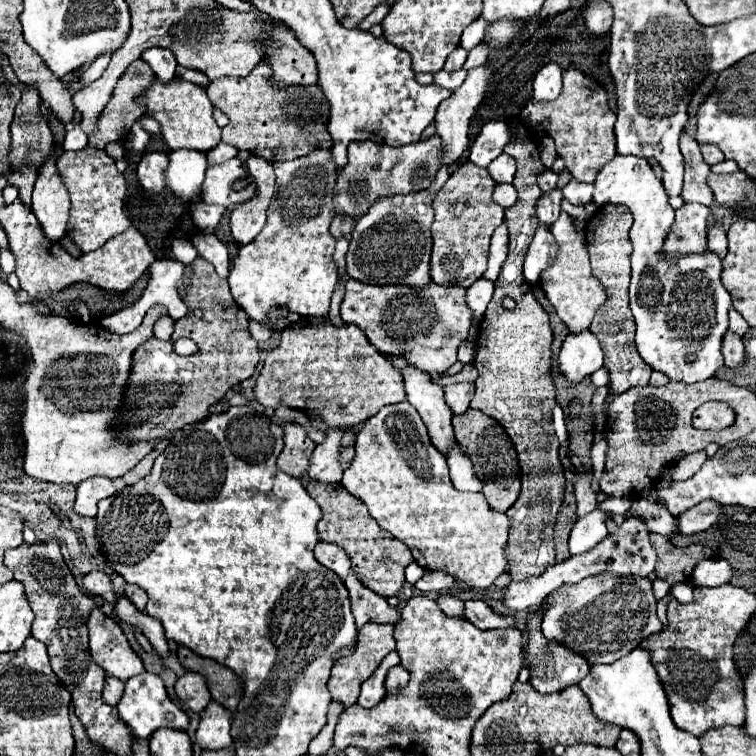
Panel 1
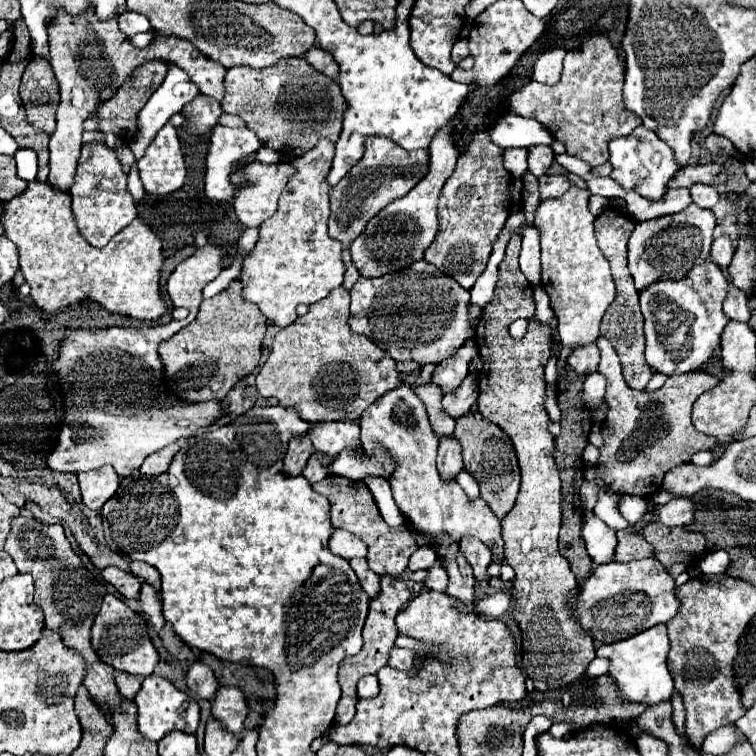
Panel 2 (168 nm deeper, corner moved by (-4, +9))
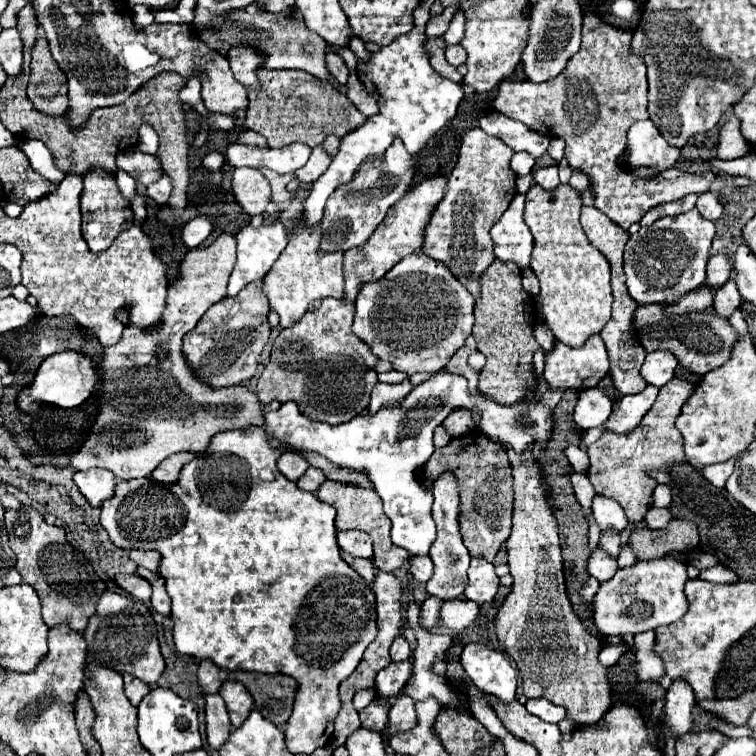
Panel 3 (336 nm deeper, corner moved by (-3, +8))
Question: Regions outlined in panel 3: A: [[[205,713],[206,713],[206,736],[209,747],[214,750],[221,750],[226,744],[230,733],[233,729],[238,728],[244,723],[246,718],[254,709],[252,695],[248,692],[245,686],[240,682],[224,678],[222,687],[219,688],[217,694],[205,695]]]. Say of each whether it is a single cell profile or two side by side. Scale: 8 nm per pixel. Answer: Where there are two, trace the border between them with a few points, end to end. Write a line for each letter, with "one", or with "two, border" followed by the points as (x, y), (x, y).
A: two, border (217, 694), (223, 699), (229, 722), (233, 728)

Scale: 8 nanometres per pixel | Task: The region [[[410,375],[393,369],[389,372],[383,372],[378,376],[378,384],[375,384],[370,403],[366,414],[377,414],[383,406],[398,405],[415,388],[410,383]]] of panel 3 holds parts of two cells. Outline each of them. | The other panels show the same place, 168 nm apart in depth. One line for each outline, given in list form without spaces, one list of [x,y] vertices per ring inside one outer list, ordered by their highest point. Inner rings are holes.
[[[393,369],[389,372],[383,372],[379,374],[378,380],[383,383],[399,384],[408,380],[410,375],[407,373],[402,373],[399,370]]]
[[[410,379],[399,384],[383,383],[379,381],[372,390],[366,414],[377,414],[383,406],[398,405],[406,399],[407,395],[410,394],[414,388],[415,386],[410,383]]]

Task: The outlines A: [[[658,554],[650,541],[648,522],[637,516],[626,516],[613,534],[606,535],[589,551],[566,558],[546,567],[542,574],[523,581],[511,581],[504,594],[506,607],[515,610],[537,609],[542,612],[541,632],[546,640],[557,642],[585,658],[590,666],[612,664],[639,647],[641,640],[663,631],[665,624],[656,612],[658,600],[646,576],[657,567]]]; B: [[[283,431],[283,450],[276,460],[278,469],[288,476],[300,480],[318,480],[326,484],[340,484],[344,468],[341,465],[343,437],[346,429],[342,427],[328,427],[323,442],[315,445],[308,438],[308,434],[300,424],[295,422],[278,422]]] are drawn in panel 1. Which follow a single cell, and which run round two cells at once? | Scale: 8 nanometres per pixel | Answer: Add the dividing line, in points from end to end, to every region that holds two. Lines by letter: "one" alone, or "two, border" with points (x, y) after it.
A: two, border (645, 577), (621, 576), (611, 572), (588, 575), (573, 583), (561, 585), (535, 608)
B: two, border (315, 445), (309, 459), (308, 478)

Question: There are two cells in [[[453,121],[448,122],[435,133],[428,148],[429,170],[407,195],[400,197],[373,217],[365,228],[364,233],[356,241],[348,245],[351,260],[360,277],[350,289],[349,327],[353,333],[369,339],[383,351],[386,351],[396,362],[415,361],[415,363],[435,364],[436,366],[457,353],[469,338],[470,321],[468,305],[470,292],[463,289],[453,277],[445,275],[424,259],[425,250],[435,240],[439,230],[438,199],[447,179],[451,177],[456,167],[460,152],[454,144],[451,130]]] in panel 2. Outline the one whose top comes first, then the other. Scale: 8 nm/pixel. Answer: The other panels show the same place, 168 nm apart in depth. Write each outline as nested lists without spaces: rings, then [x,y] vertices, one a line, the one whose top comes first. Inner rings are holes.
[[[453,121],[448,122],[435,133],[428,148],[429,170],[407,195],[400,197],[373,217],[364,233],[356,241],[348,245],[351,260],[359,275],[364,278],[382,277],[392,271],[406,269],[410,264],[424,258],[425,250],[435,240],[439,230],[438,199],[447,179],[451,177],[456,167],[460,152],[454,144],[451,130]]]
[[[425,259],[415,261],[406,269],[392,271],[382,277],[359,277],[350,289],[349,327],[353,333],[369,339],[396,362],[415,361],[415,363],[435,364],[436,366],[457,353],[469,338],[470,321],[468,319],[470,292],[463,289],[453,277],[445,275]]]

